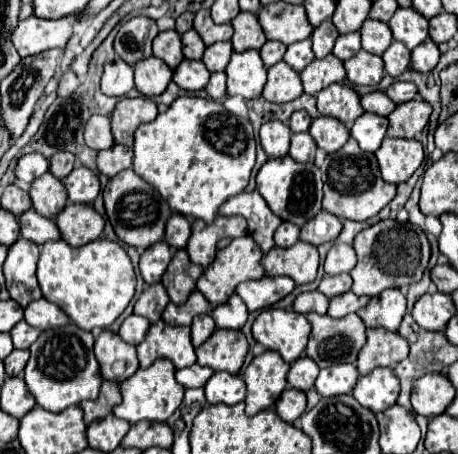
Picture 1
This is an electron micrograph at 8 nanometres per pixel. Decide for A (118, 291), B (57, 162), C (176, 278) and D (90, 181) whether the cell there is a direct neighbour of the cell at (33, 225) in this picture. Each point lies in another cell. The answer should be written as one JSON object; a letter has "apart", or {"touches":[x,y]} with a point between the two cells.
{"A":{"touches":[49,241]},"B":"apart","C":"apart","D":"apart"}

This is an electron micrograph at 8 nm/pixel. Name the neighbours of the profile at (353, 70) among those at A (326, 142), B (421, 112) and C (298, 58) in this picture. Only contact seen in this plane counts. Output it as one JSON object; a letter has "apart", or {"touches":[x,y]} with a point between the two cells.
{"A":"apart","B":"apart","C":"apart"}

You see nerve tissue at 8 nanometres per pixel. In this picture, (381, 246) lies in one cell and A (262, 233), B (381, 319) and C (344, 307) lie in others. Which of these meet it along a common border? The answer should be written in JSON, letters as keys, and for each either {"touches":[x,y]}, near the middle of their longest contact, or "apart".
{"A":"apart","B":{"touches":[386,289]},"C":{"touches":[359,295]}}

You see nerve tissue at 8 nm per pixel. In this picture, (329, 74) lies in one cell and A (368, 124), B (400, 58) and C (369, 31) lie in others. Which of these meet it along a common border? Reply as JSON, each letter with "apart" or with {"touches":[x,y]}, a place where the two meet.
{"A":"apart","B":"apart","C":"apart"}

